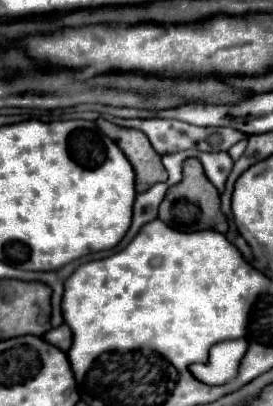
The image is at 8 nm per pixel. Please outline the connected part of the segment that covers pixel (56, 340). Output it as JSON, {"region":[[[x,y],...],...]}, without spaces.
{"region":[[[63,323],[61,327],[57,329],[51,329],[43,335],[43,339],[49,343],[49,345],[55,345],[57,349],[61,351],[67,351],[69,345],[71,345],[71,333],[69,333],[69,327]]]}

